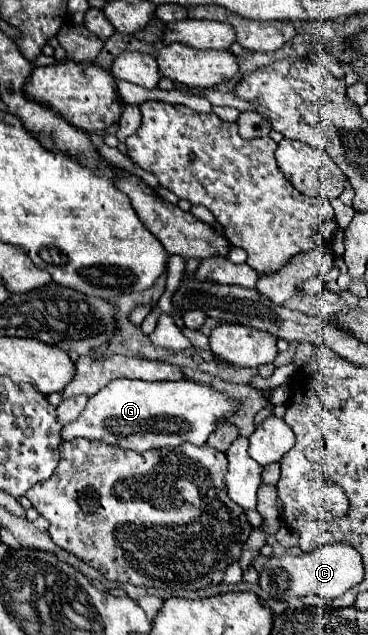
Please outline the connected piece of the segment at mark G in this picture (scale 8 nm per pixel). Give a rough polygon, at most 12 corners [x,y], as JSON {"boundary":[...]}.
{"boundary":[[115,379],[69,423],[135,451],[203,445],[237,403],[191,379]]}

